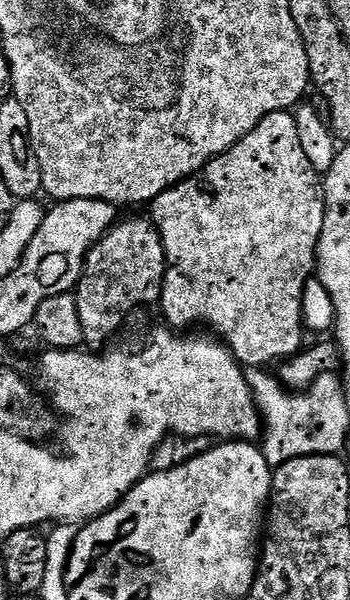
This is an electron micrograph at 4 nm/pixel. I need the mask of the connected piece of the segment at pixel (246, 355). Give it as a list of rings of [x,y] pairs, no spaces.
[[[284,111],[270,113],[268,117],[263,117],[256,129],[249,131],[249,135],[242,137],[227,153],[221,154],[220,157],[212,157],[204,169],[198,169],[191,177],[186,177],[178,185],[166,189],[160,197],[150,202],[149,216],[159,226],[159,233],[163,237],[163,246],[167,252],[167,278],[163,280],[161,298],[163,313],[168,321],[166,324],[175,331],[191,331],[196,327],[203,327],[203,324],[211,325],[210,332],[231,350],[231,354],[244,367],[267,367],[270,361],[278,363],[286,358],[294,357],[305,345],[302,301],[307,282],[312,280],[317,269],[319,240],[325,223],[326,206],[321,175],[315,170],[313,163],[309,163],[309,155],[305,155],[301,147],[301,135],[297,135],[297,123],[294,116]]]

